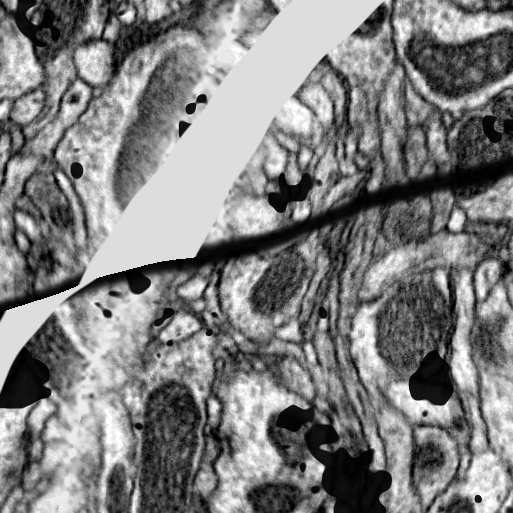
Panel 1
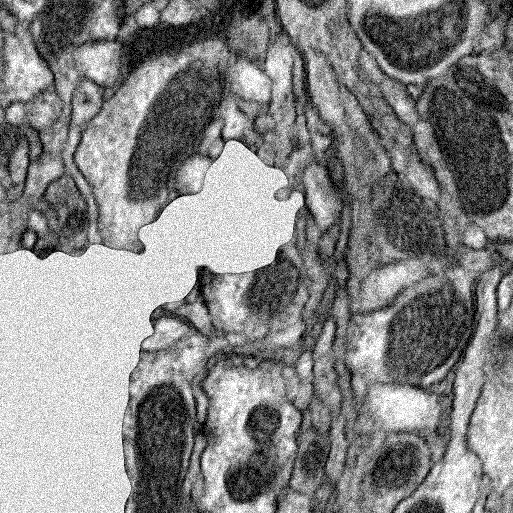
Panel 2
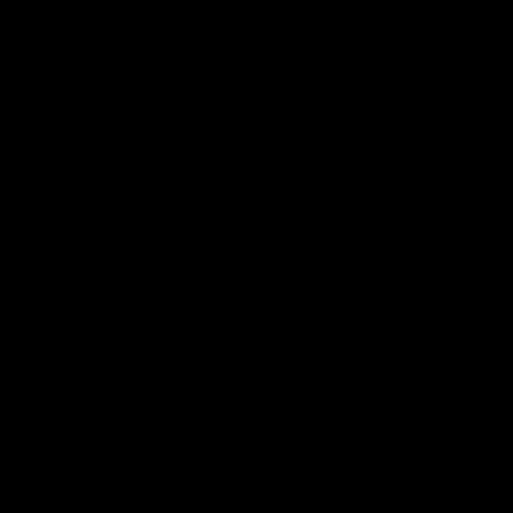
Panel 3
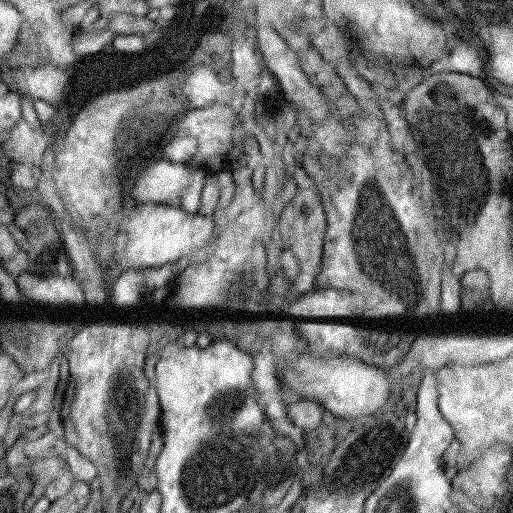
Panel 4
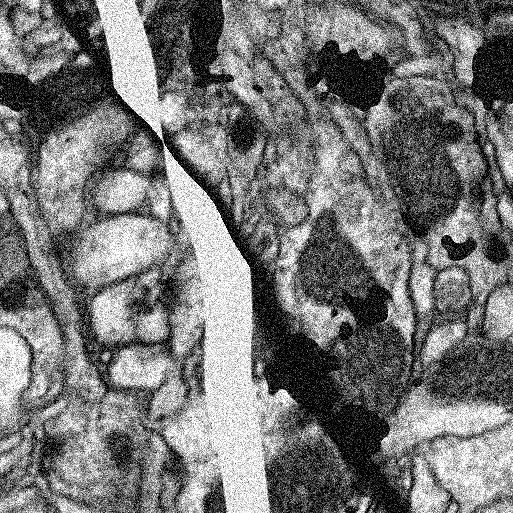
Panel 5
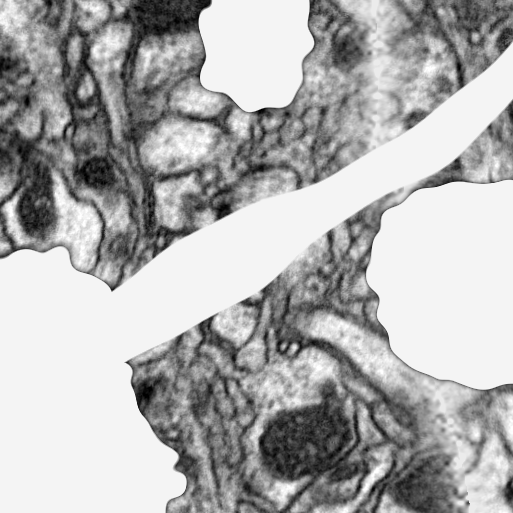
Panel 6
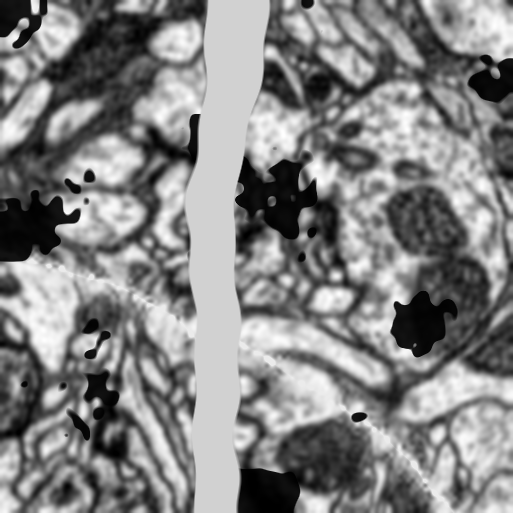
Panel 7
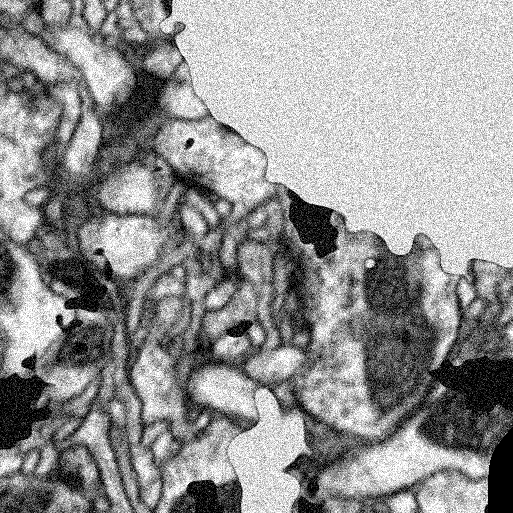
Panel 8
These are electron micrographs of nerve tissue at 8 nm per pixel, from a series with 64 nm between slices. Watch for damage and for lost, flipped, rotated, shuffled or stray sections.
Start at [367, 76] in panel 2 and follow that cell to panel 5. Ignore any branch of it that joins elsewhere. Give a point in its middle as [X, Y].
[291, 48]

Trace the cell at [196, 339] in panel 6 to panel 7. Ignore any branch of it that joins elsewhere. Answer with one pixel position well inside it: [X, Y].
[133, 395]

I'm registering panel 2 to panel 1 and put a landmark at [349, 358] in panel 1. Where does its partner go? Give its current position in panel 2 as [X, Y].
[348, 367]

